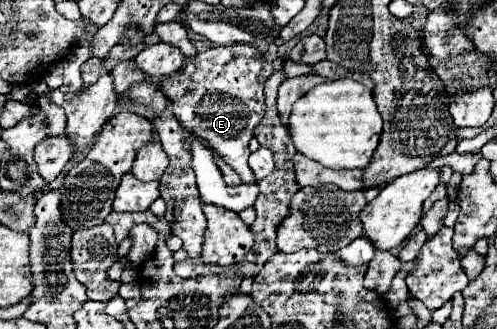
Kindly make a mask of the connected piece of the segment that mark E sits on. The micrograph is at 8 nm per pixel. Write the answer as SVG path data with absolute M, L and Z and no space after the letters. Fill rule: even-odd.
M249 44L215 46L205 52L197 52L179 72L167 76L159 84L165 96L173 102L173 112L181 126L209 142L243 182L255 182L253 172L247 166L247 158L251 154L247 144L265 114L265 94L263 86L257 82L263 60L255 58L255 52L257 48Z

